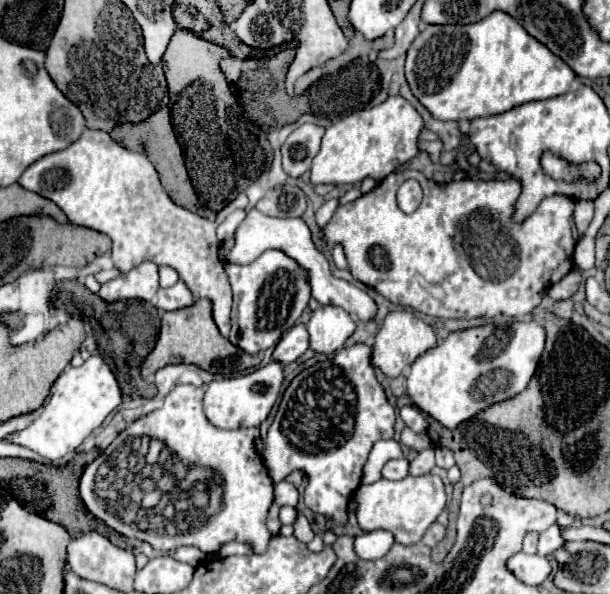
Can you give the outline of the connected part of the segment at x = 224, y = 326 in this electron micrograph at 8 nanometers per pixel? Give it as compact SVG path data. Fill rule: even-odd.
M84 130L68 148L36 160L26 168L18 184L56 202L70 222L110 236L112 260L120 272L128 272L146 260L178 270L180 280L186 282L196 298L212 300L214 322L220 332L228 336L232 288L224 262L218 258L220 242L216 238L216 228L232 210L248 206L246 194L238 194L238 198L224 206L218 218L210 222L208 218L176 206L168 198L148 156L116 144L110 134L102 130Z

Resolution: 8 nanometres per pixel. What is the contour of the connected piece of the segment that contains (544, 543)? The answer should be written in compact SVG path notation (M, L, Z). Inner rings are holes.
M554 524L550 526L546 532L540 534L540 542L538 542L538 556L550 556L556 550L560 550L566 544L566 540L560 534L560 528Z

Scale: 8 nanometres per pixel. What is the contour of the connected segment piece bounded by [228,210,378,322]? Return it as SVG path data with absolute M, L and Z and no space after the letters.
M250 210L248 216L244 218L244 222L236 230L234 250L230 250L228 262L250 264L262 252L272 250L272 248L284 250L290 258L296 258L296 262L300 262L300 266L304 266L304 270L308 270L310 286L312 286L312 296L320 304L330 304L330 306L344 308L358 322L370 322L376 316L378 306L376 306L376 302L364 290L352 286L346 280L340 280L340 278L332 276L326 256L316 248L316 244L312 240L312 234L310 234L310 228L306 226L306 222L302 218L272 218L272 216L266 216L266 214L258 212L258 210Z

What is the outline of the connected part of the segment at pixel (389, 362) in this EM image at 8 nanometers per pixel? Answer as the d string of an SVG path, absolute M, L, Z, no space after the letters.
M390 312L384 320L384 326L376 334L372 364L378 366L386 376L396 378L404 372L404 368L412 366L412 362L422 356L424 352L432 350L438 344L436 332L430 324L426 324L422 318L414 316L412 312Z

